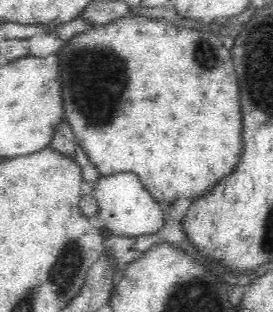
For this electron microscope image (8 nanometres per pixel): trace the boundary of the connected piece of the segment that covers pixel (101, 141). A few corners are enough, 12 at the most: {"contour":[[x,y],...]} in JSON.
{"contour":[[123,16],[55,52],[100,175],[193,200],[237,162],[231,52]]}

